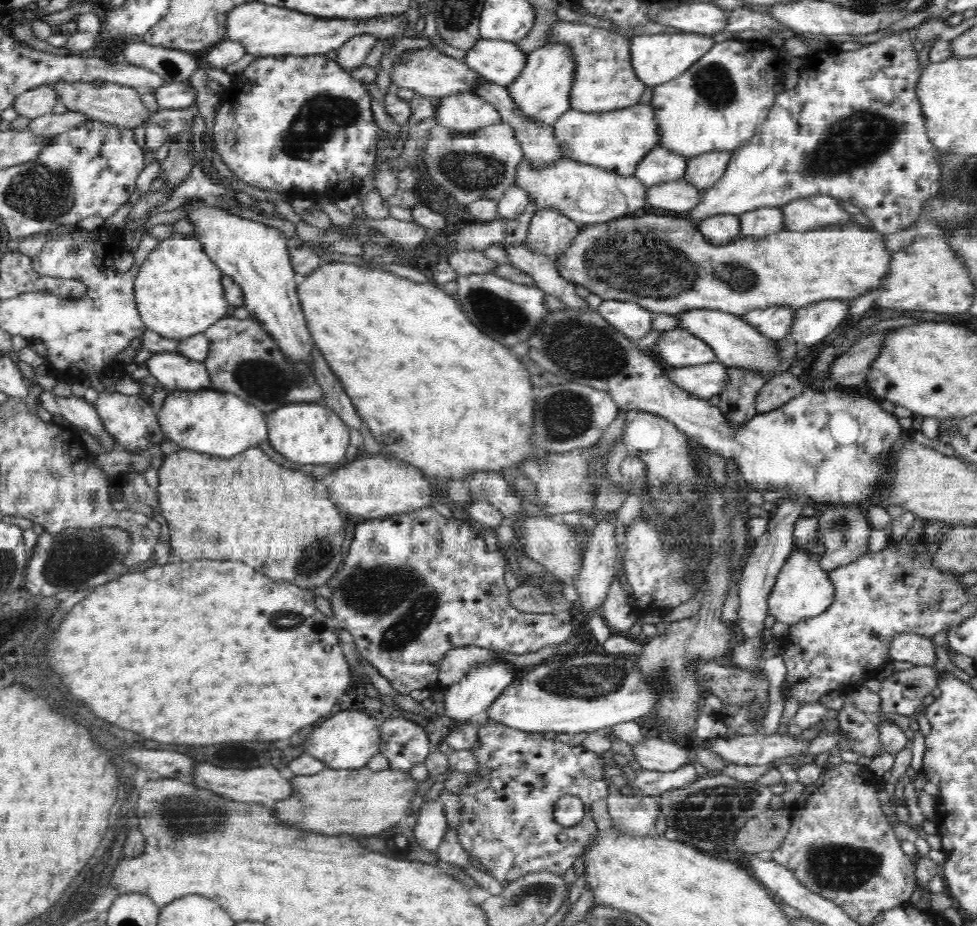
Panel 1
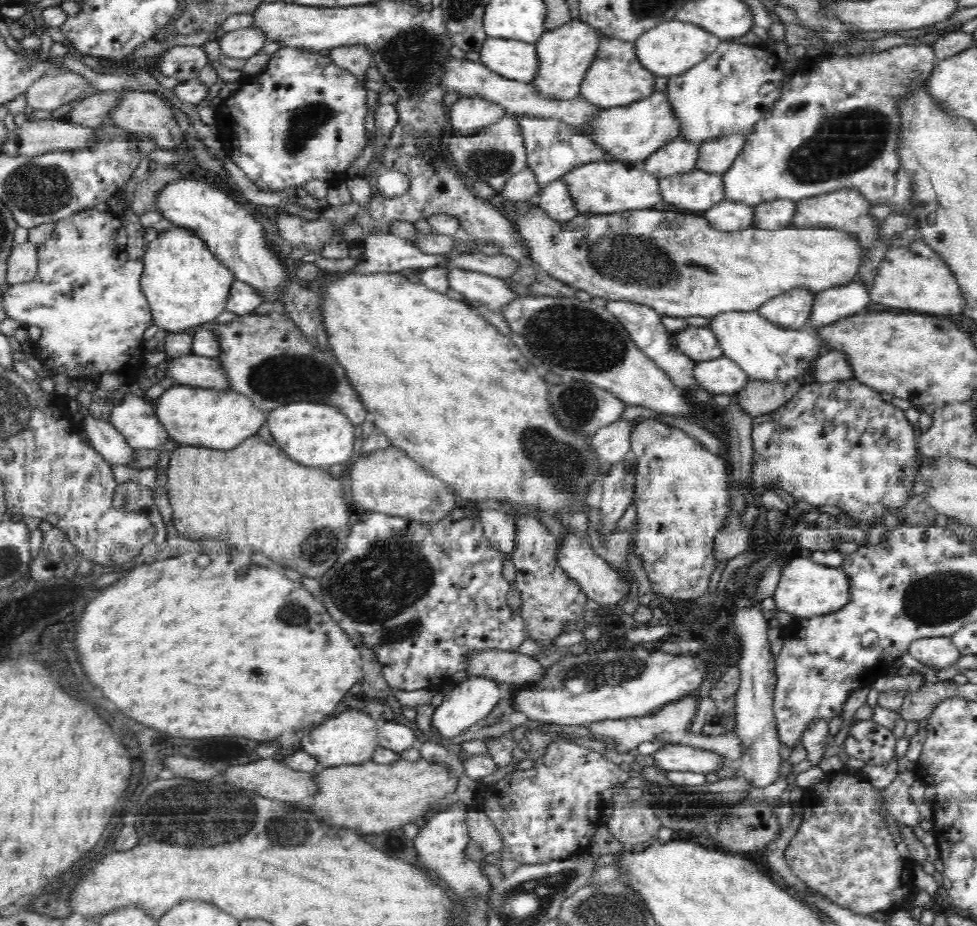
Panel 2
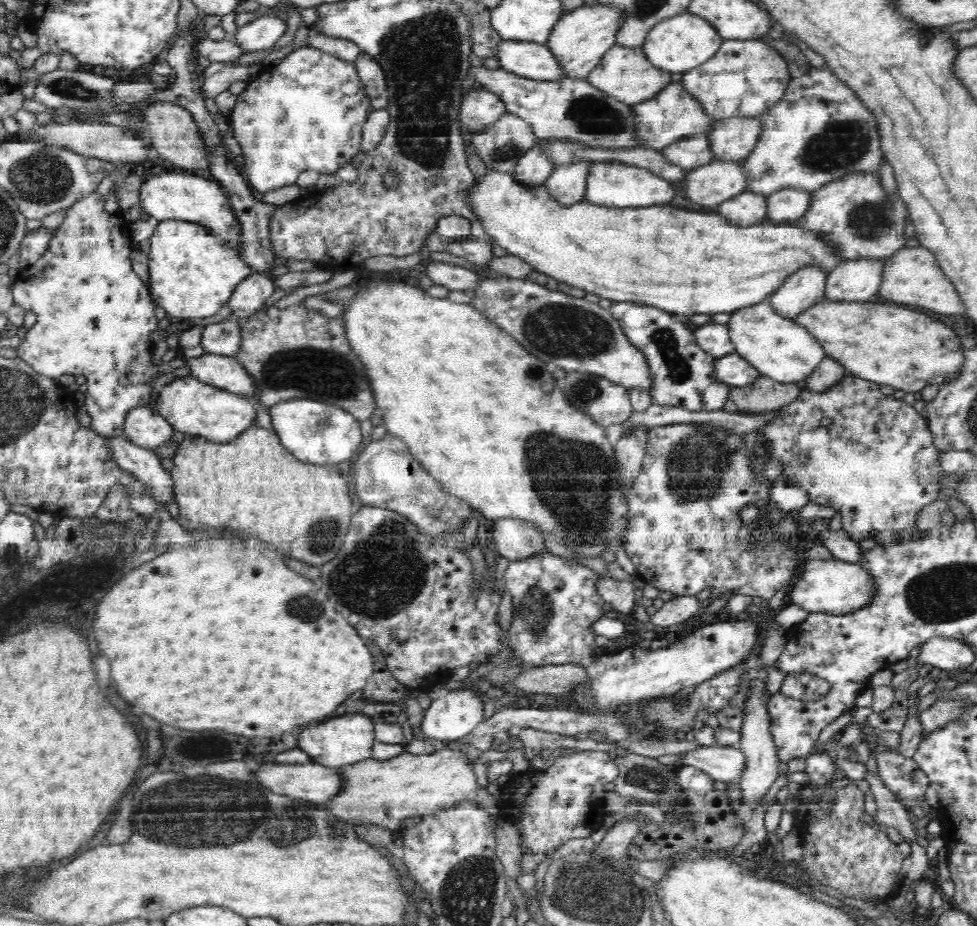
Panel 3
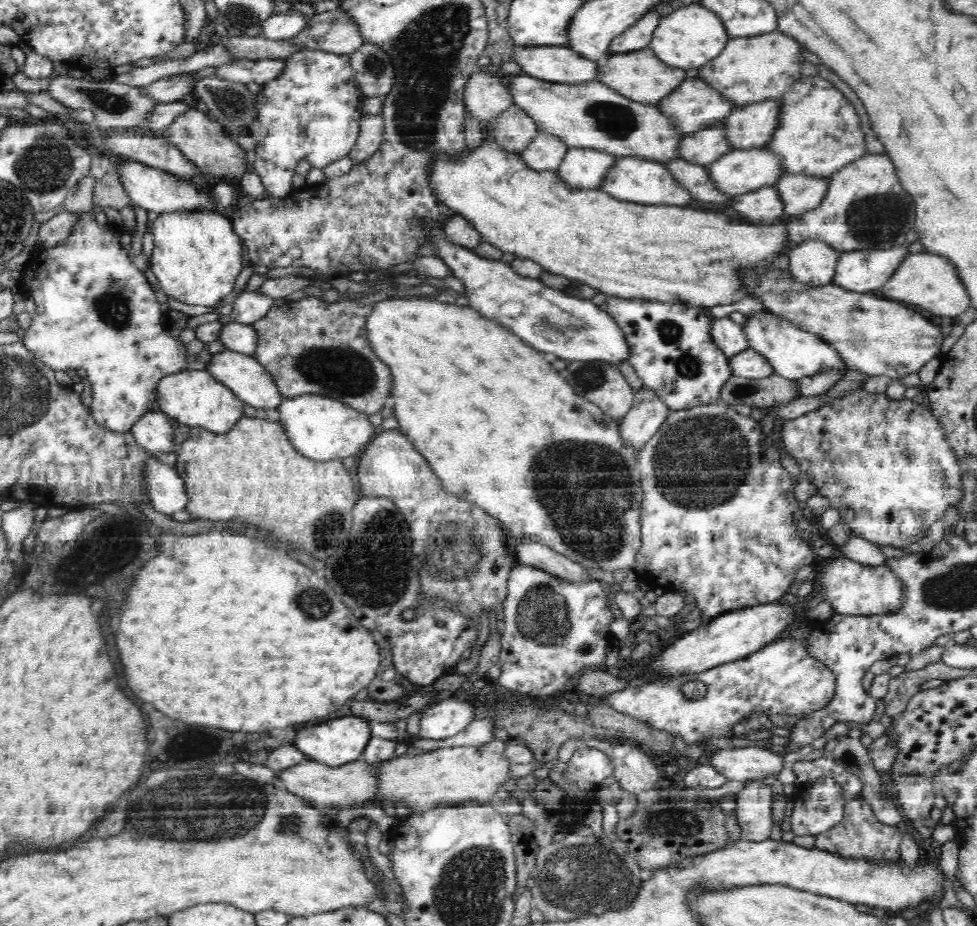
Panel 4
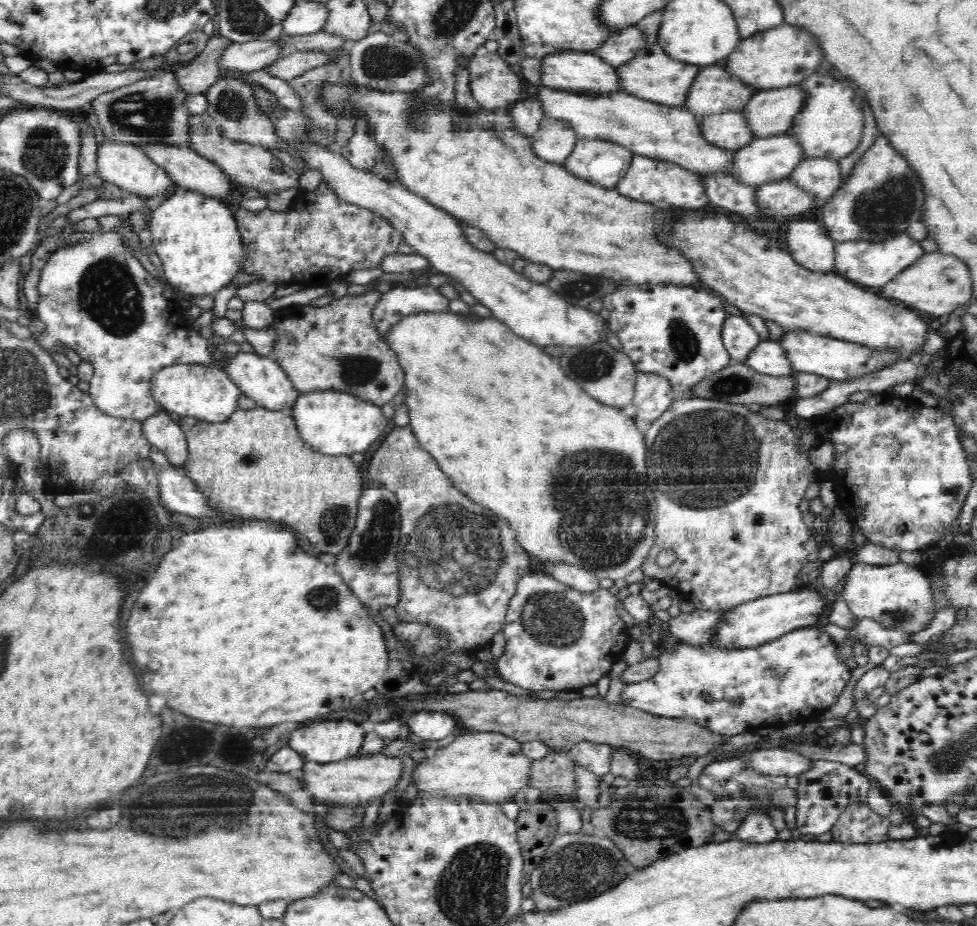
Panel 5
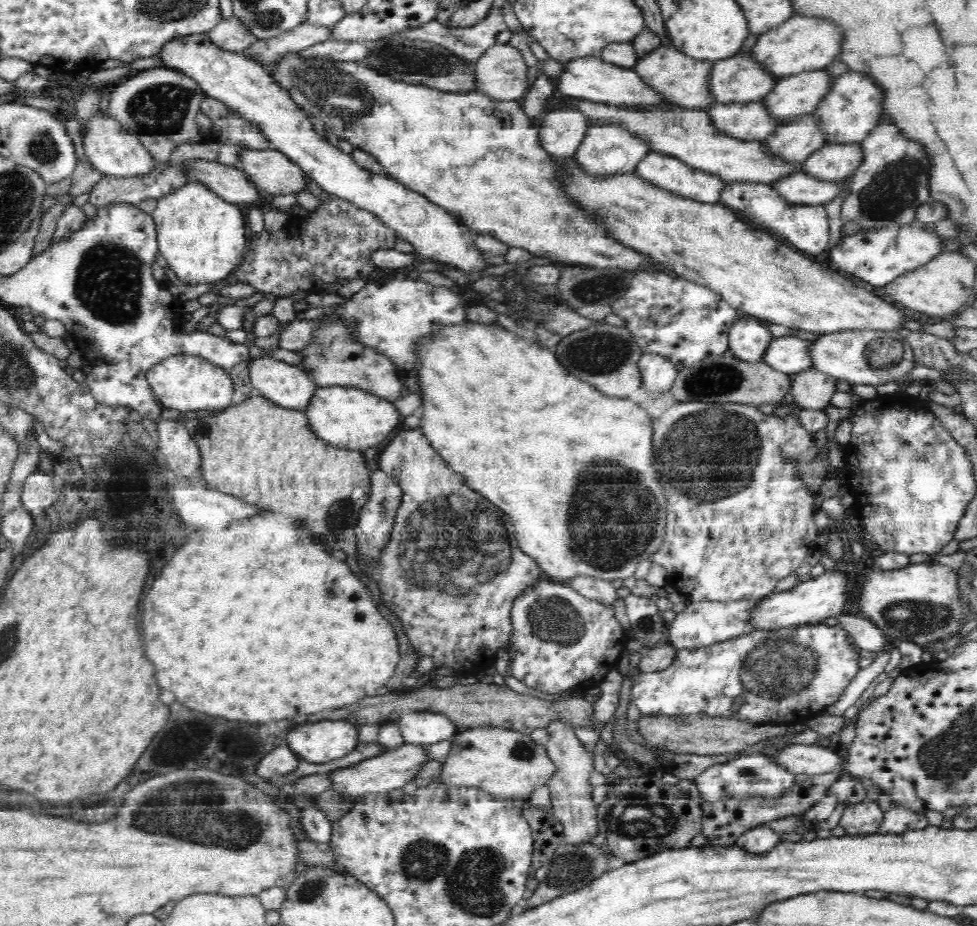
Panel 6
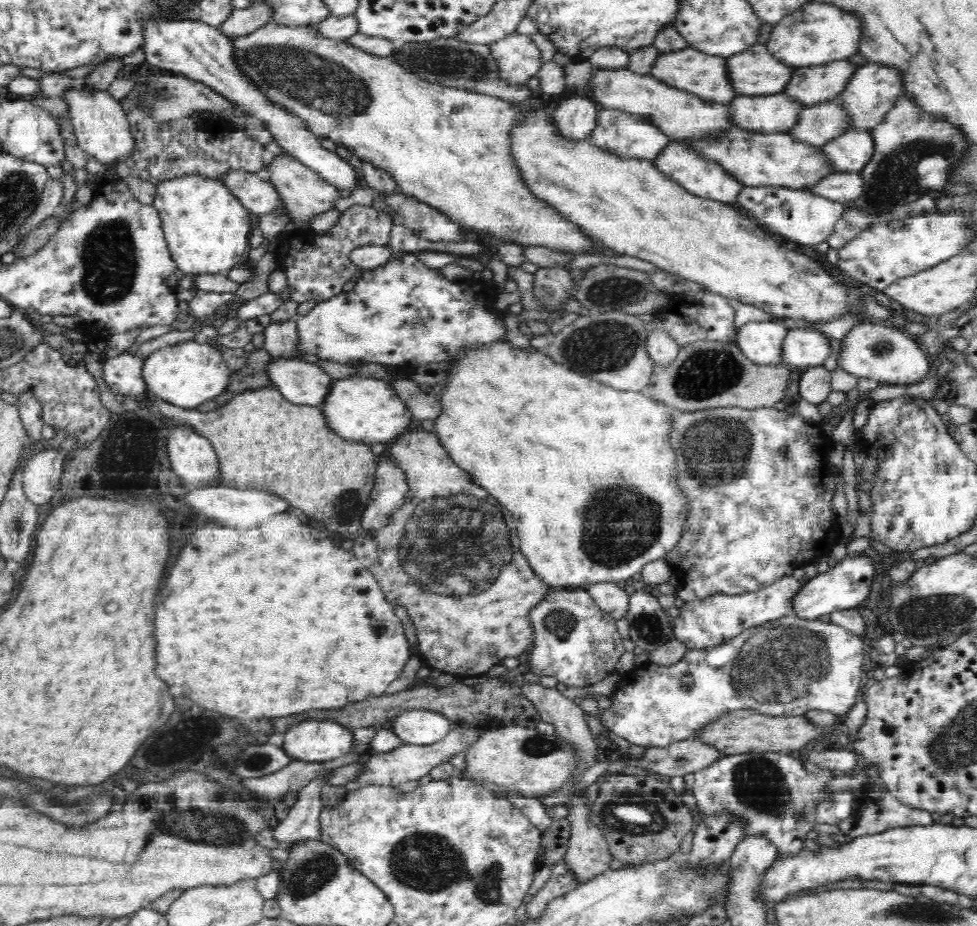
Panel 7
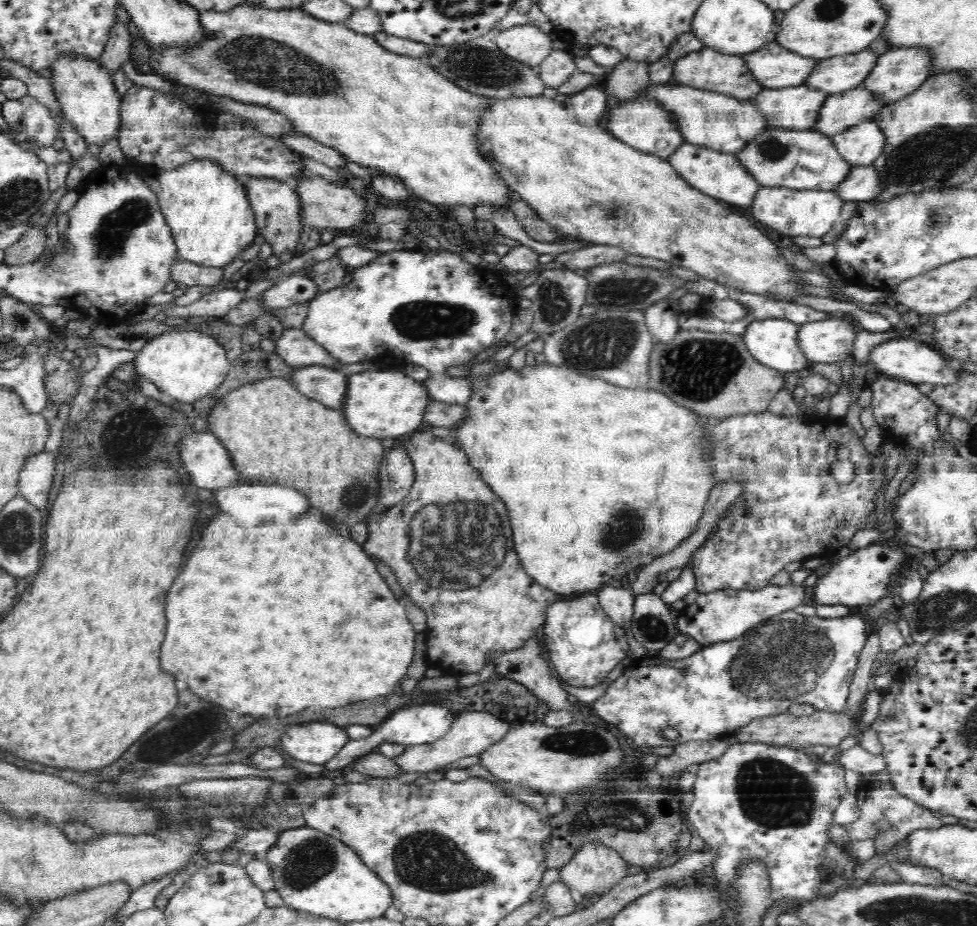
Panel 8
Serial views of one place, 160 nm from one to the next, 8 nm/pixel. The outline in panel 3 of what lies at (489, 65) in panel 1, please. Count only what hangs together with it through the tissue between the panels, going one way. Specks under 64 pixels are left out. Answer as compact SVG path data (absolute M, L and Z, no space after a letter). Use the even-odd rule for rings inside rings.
M502 41L496 57L506 71L534 81L562 81L568 78L562 63L547 44Z

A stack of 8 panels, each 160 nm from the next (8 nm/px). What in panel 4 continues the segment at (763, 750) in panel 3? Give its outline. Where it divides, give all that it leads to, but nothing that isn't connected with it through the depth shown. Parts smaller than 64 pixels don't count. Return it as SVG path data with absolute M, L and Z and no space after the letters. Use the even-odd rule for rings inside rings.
M754 780L736 794L736 818L740 825L741 837L760 842L770 838L772 832L772 791L770 785Z

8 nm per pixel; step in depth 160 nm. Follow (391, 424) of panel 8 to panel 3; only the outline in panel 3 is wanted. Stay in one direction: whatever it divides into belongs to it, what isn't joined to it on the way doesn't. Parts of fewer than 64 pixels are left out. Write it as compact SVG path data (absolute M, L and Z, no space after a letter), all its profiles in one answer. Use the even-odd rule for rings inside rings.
M313 397L293 398L271 408L273 429L282 445L304 462L317 465L338 463L346 466L351 456L359 452L367 442L360 427L361 421L350 411Z

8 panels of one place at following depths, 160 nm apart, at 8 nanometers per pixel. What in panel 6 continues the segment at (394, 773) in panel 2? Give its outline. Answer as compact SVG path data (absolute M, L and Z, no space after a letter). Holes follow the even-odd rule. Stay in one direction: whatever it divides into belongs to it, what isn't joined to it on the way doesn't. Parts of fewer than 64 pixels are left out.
M498 726L459 730L451 738L451 751L442 763L439 780L446 784L487 789L496 798L528 800L530 794L546 786L557 773L556 763L544 744L534 742L531 734Z

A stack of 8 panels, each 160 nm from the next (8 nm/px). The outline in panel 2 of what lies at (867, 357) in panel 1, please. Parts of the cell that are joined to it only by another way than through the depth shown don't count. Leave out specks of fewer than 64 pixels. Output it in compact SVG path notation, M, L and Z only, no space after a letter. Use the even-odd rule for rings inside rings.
M824 351L813 366L813 380L818 384L846 380L853 377L852 369L844 358L844 353Z

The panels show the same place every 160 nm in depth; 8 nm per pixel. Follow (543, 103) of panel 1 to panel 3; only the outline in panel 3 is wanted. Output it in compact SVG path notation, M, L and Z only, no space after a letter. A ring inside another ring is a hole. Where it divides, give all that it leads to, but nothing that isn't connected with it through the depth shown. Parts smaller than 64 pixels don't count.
M588 3L572 9L554 27L547 45L553 50L556 58L562 63L569 78L586 79L589 73L600 64L602 57L615 45L615 38L621 26L628 18L628 11L624 7L616 7L614 3Z

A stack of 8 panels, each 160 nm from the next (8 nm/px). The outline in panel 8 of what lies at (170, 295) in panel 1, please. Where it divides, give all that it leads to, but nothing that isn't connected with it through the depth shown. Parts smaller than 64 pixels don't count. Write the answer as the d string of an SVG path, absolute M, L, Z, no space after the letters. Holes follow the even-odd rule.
M194 158L168 170L156 170L146 182L157 194L172 229L177 256L204 266L224 267L258 236L255 211L247 193L247 178L232 174L213 158Z

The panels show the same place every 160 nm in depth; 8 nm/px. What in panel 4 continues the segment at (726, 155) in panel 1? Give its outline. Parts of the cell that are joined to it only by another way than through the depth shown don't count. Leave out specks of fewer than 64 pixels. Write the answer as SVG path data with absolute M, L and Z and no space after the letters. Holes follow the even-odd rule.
M782 96L736 106L723 122L733 148L768 145L780 126Z

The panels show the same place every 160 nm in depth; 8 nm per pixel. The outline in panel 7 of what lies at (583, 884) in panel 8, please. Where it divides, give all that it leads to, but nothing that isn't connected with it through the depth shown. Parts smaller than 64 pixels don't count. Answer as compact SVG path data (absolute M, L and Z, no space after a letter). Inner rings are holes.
M576 794L570 802L571 837L564 862L578 884L608 872L614 860L602 832L586 819L590 802L582 794Z

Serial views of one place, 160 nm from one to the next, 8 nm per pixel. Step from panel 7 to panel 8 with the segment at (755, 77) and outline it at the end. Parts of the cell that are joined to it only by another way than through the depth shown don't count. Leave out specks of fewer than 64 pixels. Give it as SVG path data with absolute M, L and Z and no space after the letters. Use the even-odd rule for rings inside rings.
M770 43L744 55L756 79L766 89L778 89L807 83L822 58L798 54L780 43Z

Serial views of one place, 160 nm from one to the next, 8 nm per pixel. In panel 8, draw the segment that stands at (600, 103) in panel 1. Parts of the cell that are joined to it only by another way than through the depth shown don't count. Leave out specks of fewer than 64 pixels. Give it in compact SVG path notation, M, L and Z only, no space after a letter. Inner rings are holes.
M713 47L687 54L675 62L674 77L680 79L684 85L702 90L711 90L720 94L728 94L739 99L754 99L766 87L756 79L754 71L750 69L744 55L724 54Z

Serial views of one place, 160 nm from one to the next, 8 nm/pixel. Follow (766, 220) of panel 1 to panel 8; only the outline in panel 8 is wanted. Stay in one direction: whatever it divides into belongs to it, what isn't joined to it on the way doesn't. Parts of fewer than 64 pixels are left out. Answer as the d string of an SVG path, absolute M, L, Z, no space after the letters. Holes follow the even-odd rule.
M868 120L831 136L839 153L856 166L873 164L886 148L887 134L876 120Z

